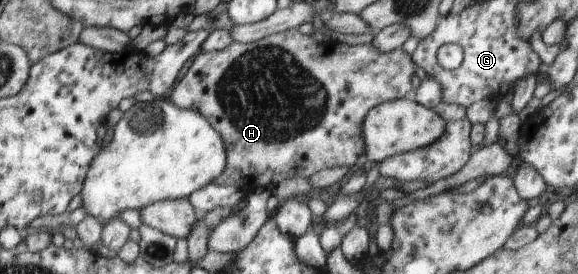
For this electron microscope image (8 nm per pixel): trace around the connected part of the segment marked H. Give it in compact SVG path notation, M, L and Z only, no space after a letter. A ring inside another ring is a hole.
M298 28L289 29L274 35L269 35L267 38L259 39L258 41L248 43L232 42L226 49L220 51L200 52L181 81L176 83L174 90L172 89L168 99L180 107L180 109L192 109L198 111L208 119L208 123L218 130L224 145L226 146L226 169L222 171L220 177L216 177L214 183L216 185L234 185L238 187L247 197L256 189L272 190L284 179L292 177L306 177L309 179L314 173L322 169L330 169L330 167L340 167L340 165L352 166L358 157L365 153L364 137L362 137L362 123L366 114L377 105L385 101L397 100L404 98L404 95L412 89L412 76L416 74L416 65L411 57L402 47L393 49L392 51L382 53L374 47L374 43L359 44L350 46L346 43L334 45L330 49L328 45L322 46L316 43L314 39L304 33L300 33Z

